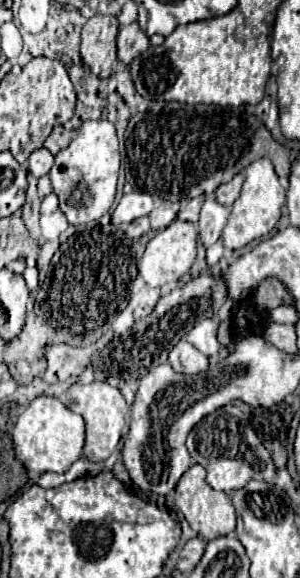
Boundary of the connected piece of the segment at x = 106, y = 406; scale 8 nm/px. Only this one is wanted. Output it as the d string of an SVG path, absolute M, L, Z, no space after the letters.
M93 381L87 385L71 385L61 397L63 405L85 419L87 439L83 447L83 457L89 461L105 461L117 447L121 437L128 431L129 407L119 389L103 381Z

